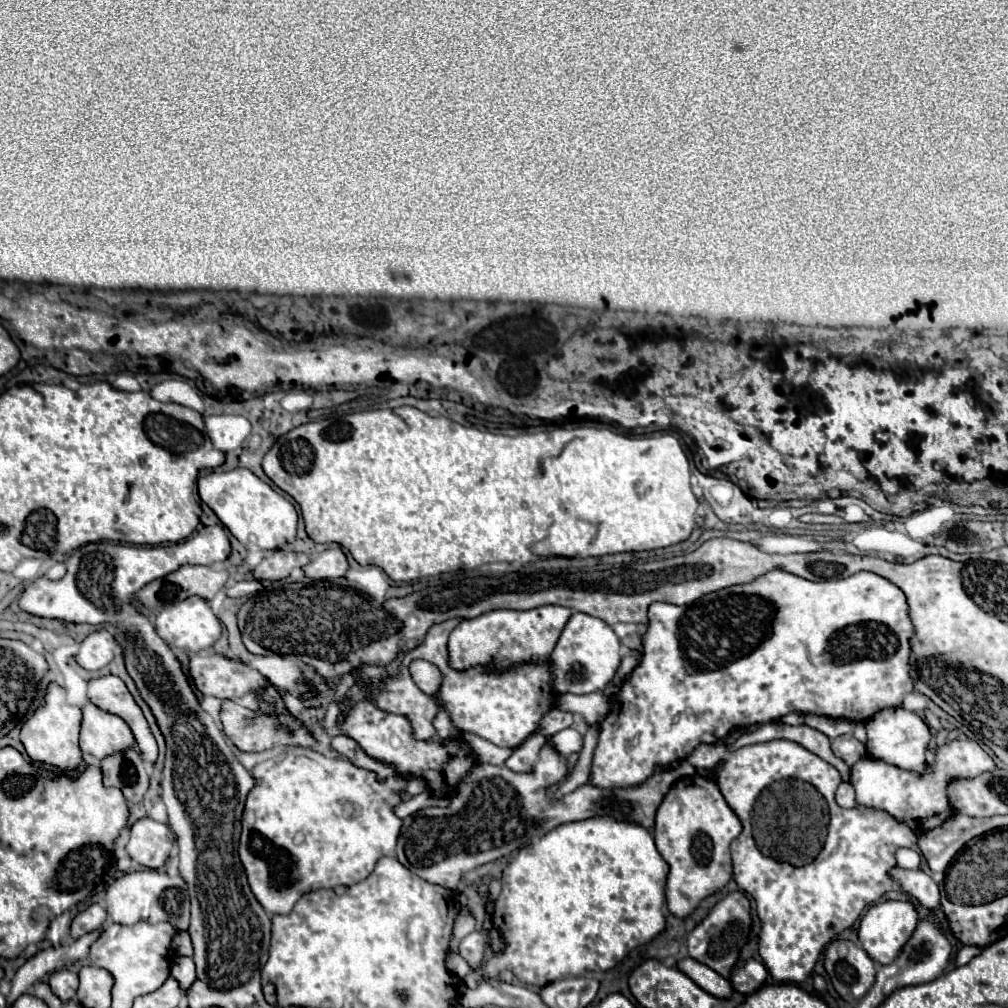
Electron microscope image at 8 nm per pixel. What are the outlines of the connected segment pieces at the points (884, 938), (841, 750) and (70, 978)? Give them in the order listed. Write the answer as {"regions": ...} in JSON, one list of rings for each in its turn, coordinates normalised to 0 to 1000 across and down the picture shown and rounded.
{"regions":[[[[878,893],[878,895],[866,897],[860,903],[860,907],[854,911],[852,935],[868,954],[872,954],[872,956],[886,954],[890,950],[892,942],[896,940],[896,937],[900,935],[900,931],[904,931],[908,919],[910,919],[910,913],[912,913],[910,903],[900,893]]],[[[836,728],[826,734],[826,748],[846,760],[852,752],[858,750],[858,740],[846,728]]],[[[59,962],[53,964],[49,970],[49,978],[53,982],[55,988],[59,988],[61,992],[72,992],[76,986],[76,978],[78,978],[78,970],[76,966],[68,964],[68,962]]]]}

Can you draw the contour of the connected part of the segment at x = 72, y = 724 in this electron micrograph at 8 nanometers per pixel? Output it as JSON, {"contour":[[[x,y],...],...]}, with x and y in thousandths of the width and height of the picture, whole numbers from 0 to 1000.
{"contour":[[[51,677],[45,683],[43,696],[35,702],[35,706],[23,716],[21,720],[21,736],[33,756],[51,758],[61,764],[74,764],[80,756],[80,744],[78,744],[78,716],[80,716],[80,704],[76,700],[66,698],[64,685]]]}

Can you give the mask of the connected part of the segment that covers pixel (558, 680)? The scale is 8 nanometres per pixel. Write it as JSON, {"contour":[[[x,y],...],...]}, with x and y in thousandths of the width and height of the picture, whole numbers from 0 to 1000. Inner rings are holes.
{"contour":[[[570,607],[561,619],[557,633],[547,647],[547,657],[551,657],[551,681],[555,687],[566,688],[586,688],[598,685],[610,671],[616,659],[616,639],[604,619],[578,607]]]}

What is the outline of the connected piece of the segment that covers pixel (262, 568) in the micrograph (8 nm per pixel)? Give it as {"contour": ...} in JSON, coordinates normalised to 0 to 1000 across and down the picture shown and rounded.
{"contour":[[[275,546],[271,552],[263,554],[253,565],[251,571],[253,575],[279,575],[289,569],[293,562],[301,562],[297,550],[287,548],[287,546]]]}

